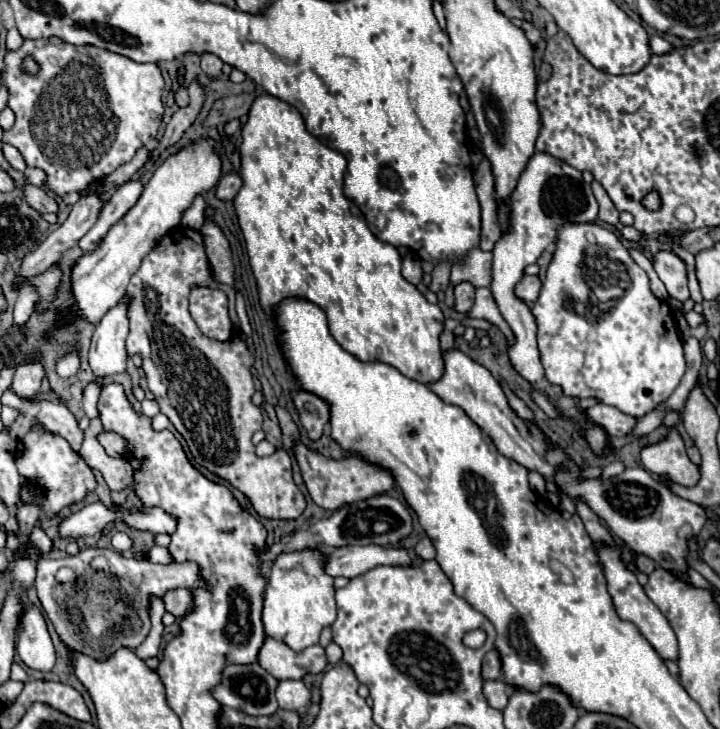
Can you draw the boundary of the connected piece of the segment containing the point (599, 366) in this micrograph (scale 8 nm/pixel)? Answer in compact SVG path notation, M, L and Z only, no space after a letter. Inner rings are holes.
M566 223L558 229L558 247L546 271L540 297L532 307L532 315L538 325L538 349L544 375L552 385L562 387L564 395L598 399L640 419L668 399L686 371L682 339L672 309L652 293L646 271L636 265L616 233L596 223ZM586 277L608 279L602 279L602 285L590 287Z

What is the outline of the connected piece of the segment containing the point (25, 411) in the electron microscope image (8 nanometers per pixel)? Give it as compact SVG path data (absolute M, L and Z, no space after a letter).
M4 391L2 405L10 405L20 411L18 419L8 431L12 439L20 439L34 423L40 423L46 431L62 435L72 445L74 451L82 447L84 431L80 429L78 419L74 417L72 411L68 411L66 405L52 401L24 401L12 391Z

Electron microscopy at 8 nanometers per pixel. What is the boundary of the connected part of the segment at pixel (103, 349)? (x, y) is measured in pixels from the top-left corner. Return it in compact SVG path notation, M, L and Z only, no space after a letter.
M126 299L112 307L102 321L96 325L92 335L92 347L88 353L88 363L94 377L108 377L126 371L126 349L124 341L128 335Z

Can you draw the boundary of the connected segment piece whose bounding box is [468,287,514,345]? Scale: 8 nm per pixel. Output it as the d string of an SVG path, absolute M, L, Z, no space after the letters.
M486 287L476 289L476 301L474 301L474 307L468 311L468 317L486 319L486 321L490 321L492 325L498 325L498 327L504 331L504 335L506 335L506 339L508 339L508 345L514 341L514 335L512 335L508 323L502 319L500 311L498 311L498 307L496 307L496 301L494 301L492 293L490 293Z

